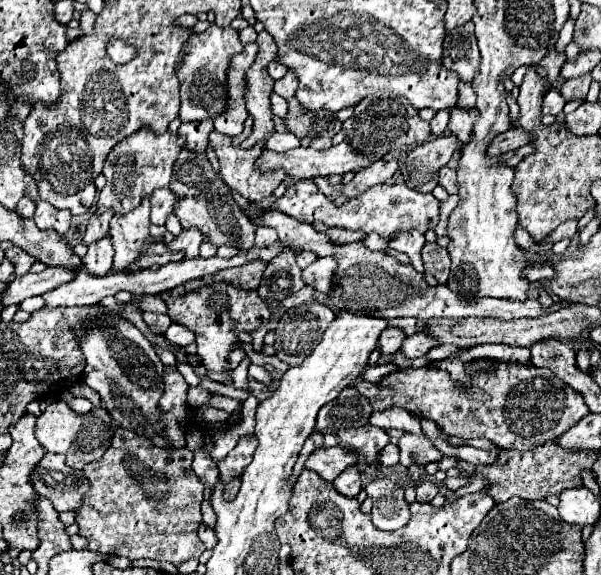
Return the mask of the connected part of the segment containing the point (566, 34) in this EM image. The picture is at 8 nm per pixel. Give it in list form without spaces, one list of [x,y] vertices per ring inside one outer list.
[[[568,19],[564,24],[563,28],[561,29],[559,33],[559,38],[555,45],[558,51],[564,51],[567,43],[573,40],[574,27],[575,21]]]

